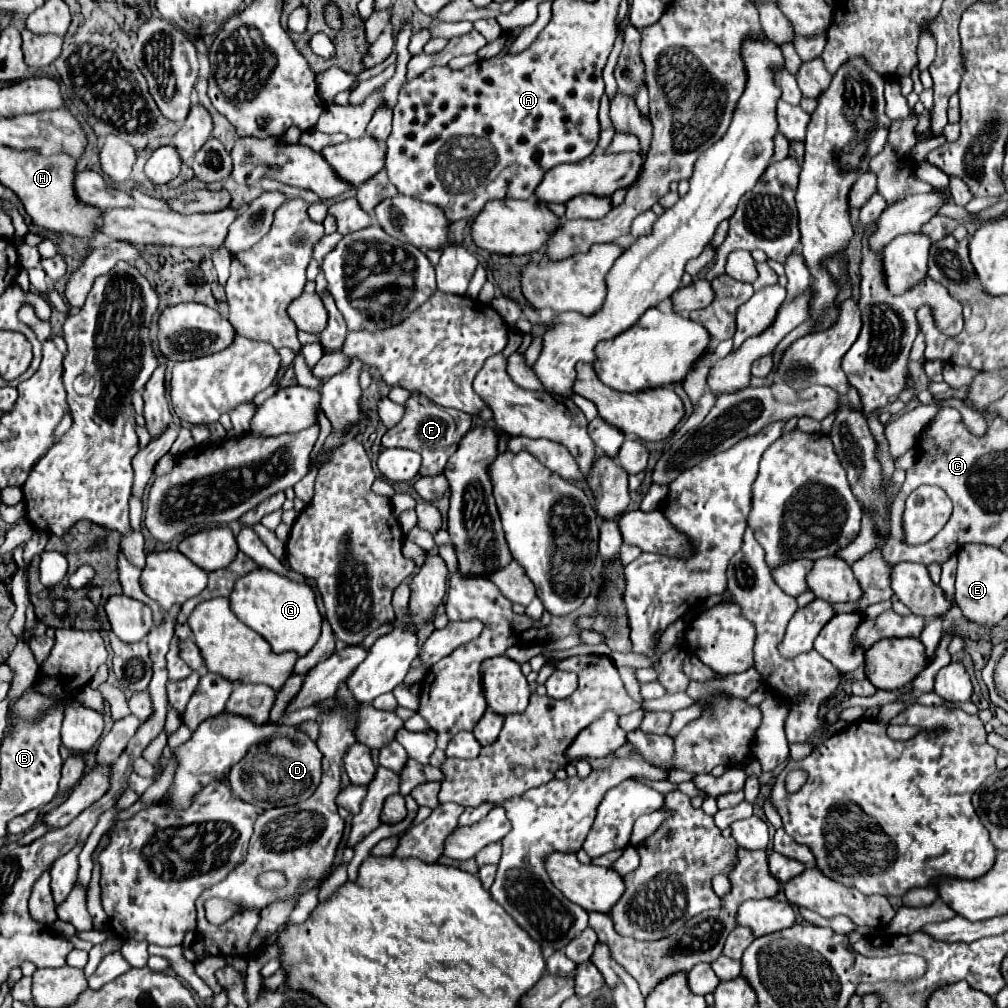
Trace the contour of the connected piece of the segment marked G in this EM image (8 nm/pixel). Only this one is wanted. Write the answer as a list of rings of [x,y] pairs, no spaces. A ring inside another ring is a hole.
[[[255,568],[235,582],[229,596],[233,614],[251,630],[261,634],[275,652],[293,650],[305,656],[321,634],[321,614],[315,606],[315,594],[307,584],[293,582],[269,568]]]

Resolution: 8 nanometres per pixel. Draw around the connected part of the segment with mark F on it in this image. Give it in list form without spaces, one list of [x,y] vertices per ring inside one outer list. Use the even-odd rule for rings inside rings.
[[[411,394],[409,400],[405,402],[405,416],[401,418],[399,424],[395,424],[391,430],[385,432],[381,444],[383,448],[409,448],[409,450],[413,450],[411,444],[415,444],[415,452],[419,452],[423,458],[419,476],[435,476],[443,472],[447,460],[457,450],[459,440],[465,436],[465,432],[469,432],[469,428],[471,428],[469,414],[435,406],[435,402],[423,398],[423,394]]]

